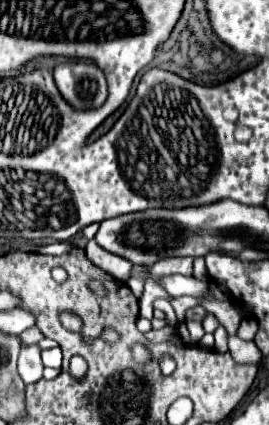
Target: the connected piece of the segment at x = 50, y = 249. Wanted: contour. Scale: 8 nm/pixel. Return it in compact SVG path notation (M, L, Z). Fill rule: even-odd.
M54 242L40 247L37 252L45 255L62 255L69 252L72 248L74 246L67 242Z

